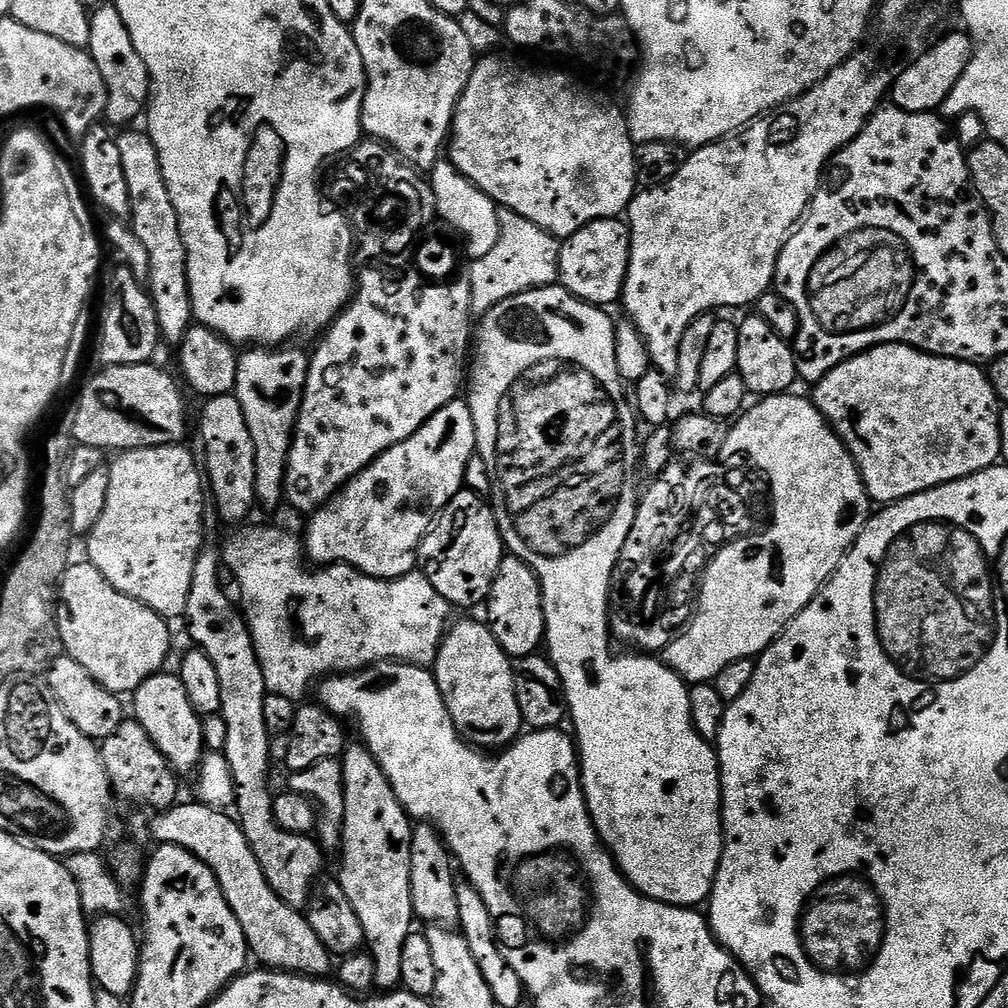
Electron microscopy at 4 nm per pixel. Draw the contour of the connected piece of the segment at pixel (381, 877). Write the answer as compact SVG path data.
M355 743L347 745L342 757L346 810L338 844L340 847L338 879L342 890L346 890L346 898L350 898L350 906L354 906L354 911L362 921L364 942L376 963L377 989L396 990L401 987L402 948L406 946L406 938L414 930L414 913L410 898L410 842L414 821L398 802L386 774L380 768L380 763L368 753L363 743Z

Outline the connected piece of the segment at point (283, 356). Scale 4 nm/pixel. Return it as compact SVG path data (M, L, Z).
M252 346L239 353L238 378L235 395L242 402L250 438L254 438L256 459L256 498L261 505L276 508L284 500L284 479L292 436L304 401L304 387L308 381L309 357L300 348L284 346L273 350L268 346Z

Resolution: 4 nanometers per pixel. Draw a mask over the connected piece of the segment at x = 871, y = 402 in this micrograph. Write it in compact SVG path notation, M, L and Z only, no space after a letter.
M880 344L877 348L870 348L867 352L859 352L857 356L844 360L816 383L814 386L816 409L826 417L836 435L855 458L860 476L864 479L869 500L880 506L894 504L897 500L904 500L919 492L978 474L982 470L993 467L1001 459L1000 413L1002 401L994 390L989 373L985 369L983 372L980 368L983 367L971 360L951 360L945 356L931 356L929 352L919 352L917 348L912 348L909 344Z

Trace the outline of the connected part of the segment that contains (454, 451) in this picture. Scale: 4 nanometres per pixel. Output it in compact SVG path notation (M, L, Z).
M457 398L438 410L418 431L398 446L390 446L366 470L345 484L324 507L307 517L308 533L302 539L306 555L313 565L349 564L367 576L379 580L396 580L413 571L424 536L436 523L444 507L465 487L464 475L470 458L476 452L474 418L467 399Z

